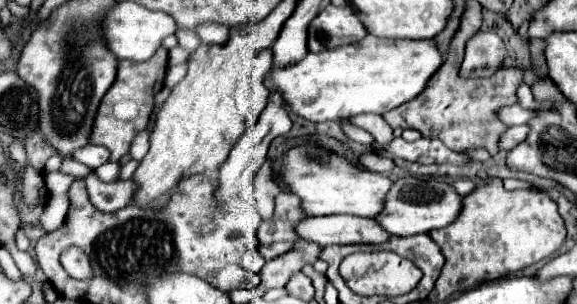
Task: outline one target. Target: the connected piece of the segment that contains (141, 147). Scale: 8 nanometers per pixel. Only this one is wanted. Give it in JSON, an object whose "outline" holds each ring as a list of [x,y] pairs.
{"outline":[[[142,131],[136,135],[136,139],[132,141],[132,147],[130,147],[130,159],[134,161],[140,161],[146,153],[148,153],[148,131]]]}

